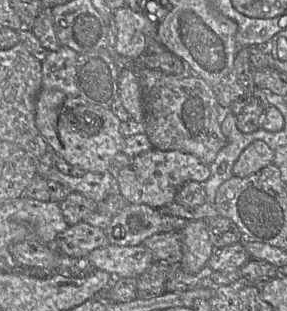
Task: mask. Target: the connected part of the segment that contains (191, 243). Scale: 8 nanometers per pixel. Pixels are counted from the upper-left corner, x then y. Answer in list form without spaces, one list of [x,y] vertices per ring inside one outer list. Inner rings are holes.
[[[189,220],[180,236],[183,257],[179,267],[188,274],[195,274],[207,266],[215,250],[209,238],[207,220]]]

